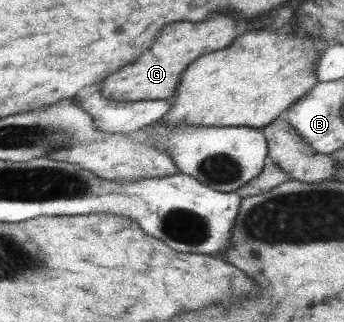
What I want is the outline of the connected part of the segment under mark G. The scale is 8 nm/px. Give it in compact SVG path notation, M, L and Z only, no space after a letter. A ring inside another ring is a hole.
M215 17L213 21L189 23L177 21L167 25L155 39L153 47L145 50L135 61L130 62L115 73L110 73L101 81L99 93L105 99L122 102L172 99L181 74L201 54L214 52L230 45L237 31L229 17ZM199 29L199 31L197 31Z

